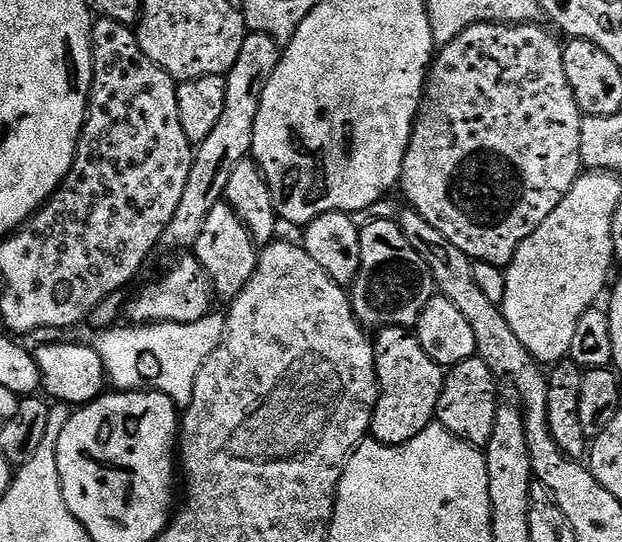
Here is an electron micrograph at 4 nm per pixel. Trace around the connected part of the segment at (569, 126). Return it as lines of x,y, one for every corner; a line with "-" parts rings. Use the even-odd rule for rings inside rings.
475,23
470,25
465,31
458,33
458,37
454,37
454,41
443,44
435,52
428,68
428,78
424,81
424,93
420,96
420,107
416,111
416,124
412,126
412,136
408,142
406,157
402,161
402,173
400,174
398,187
399,190
404,190
404,195
408,198
407,206
411,210
416,211
422,217
426,217
426,221
430,221
430,225
434,225
434,229
438,229
438,233
442,233
442,237
446,237
446,241
450,241
450,245
458,245
458,249
462,249
462,253
466,253
469,259
478,263
489,263
495,267
507,268
518,249
518,245
522,245
522,241
526,241
526,237
530,237
530,233
534,233
534,229
538,229
538,225
542,225
542,221
546,221
546,217
550,217
550,213
554,213
554,209
558,209
562,197
566,197
566,193
570,193
574,181
582,174
580,165
582,113
578,109
578,101
574,101
574,89
570,89
570,81
566,81
566,69
562,65
564,49
561,40
556,40
555,37
557,38
557,36
551,30
548,31
543,31
540,25
536,23

